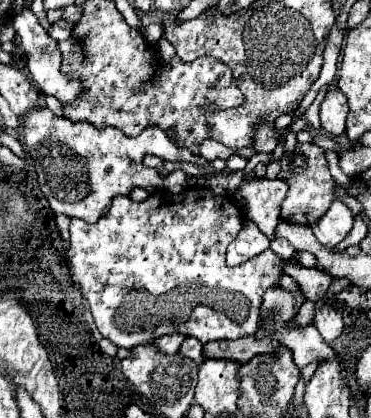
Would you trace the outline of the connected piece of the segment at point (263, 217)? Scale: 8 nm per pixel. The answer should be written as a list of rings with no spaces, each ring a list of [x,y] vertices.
[[[256,154],[249,158],[245,168],[247,180],[241,184],[239,194],[247,204],[247,218],[257,224],[257,228],[269,238],[275,238],[275,224],[279,224],[279,206],[285,198],[287,184],[281,180],[253,180],[253,168],[261,161],[271,159],[271,154]]]

